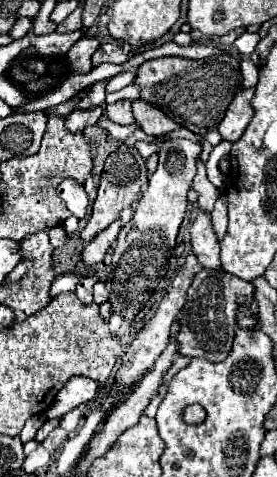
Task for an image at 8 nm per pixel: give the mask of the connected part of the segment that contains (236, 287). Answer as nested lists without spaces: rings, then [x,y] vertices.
[[[200,270],[190,288],[188,288],[188,300],[182,308],[180,318],[180,354],[190,358],[206,358],[210,362],[222,362],[230,354],[230,346],[236,334],[236,300],[240,296],[250,298],[252,296],[252,284],[246,280],[240,280],[226,272],[216,270]]]

